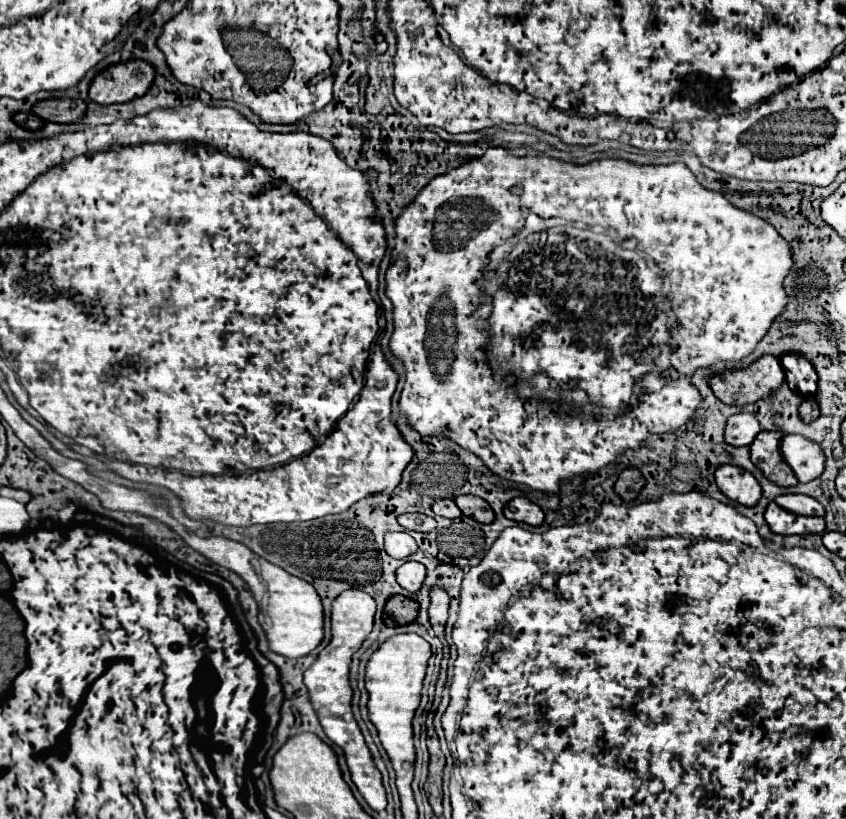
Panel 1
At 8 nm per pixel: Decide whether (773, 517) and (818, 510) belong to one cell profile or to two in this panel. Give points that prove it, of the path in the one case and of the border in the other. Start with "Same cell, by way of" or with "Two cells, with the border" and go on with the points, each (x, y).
Two cells, with the border (773, 502), (776, 502), (780, 507), (782, 507), (782, 509), (786, 509), (786, 511), (791, 511), (792, 513), (798, 515), (816, 517), (824, 516)

